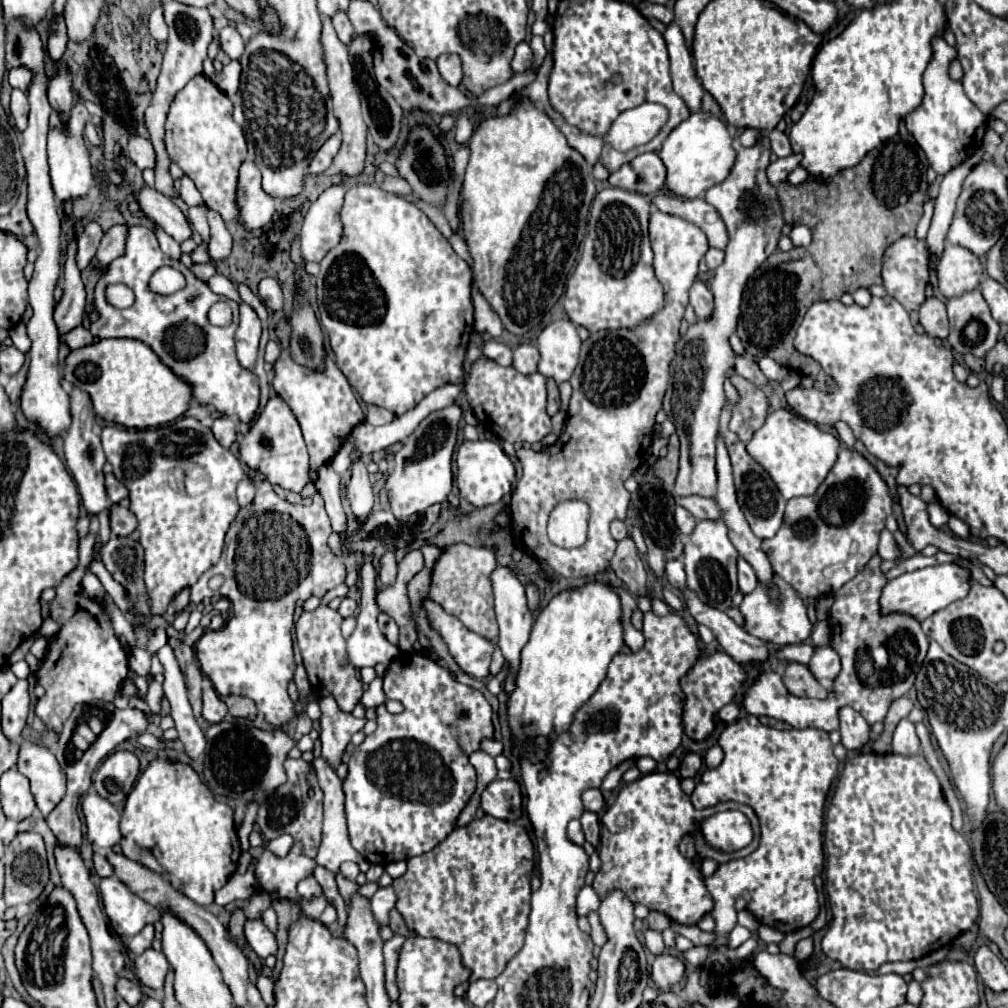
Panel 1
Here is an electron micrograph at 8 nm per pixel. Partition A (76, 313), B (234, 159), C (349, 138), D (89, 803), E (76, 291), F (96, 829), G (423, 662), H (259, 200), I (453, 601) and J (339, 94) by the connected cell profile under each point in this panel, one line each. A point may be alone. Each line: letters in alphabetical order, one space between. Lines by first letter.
A E
B
C J
D F
G
H
I

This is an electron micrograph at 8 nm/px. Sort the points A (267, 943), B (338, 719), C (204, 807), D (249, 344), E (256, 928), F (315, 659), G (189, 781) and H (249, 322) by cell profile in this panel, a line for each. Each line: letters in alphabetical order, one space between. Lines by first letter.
A E
B
C G
D H
F

